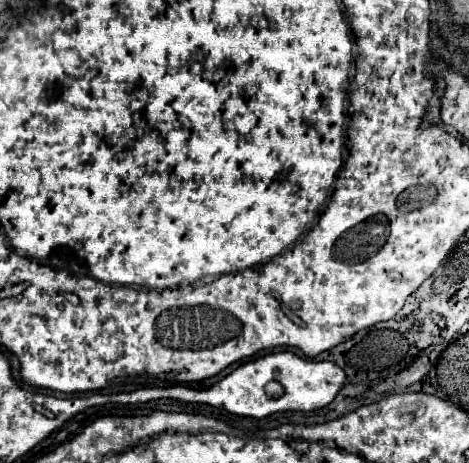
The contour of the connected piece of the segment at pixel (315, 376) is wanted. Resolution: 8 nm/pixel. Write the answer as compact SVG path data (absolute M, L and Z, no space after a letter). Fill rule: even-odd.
M278 351L278 353L268 353L258 359L252 359L240 367L236 367L230 375L220 379L218 383L211 387L200 390L185 385L175 385L170 389L156 389L152 387L152 397L150 399L173 399L174 401L184 401L184 403L206 403L212 407L224 407L226 411L242 417L252 417L252 419L262 419L272 413L280 411L314 411L320 407L326 407L340 387L344 385L346 375L344 371L330 363L330 361L306 361L290 351ZM268 381L278 381L284 385L284 395L280 399L268 399L264 393L264 385Z

